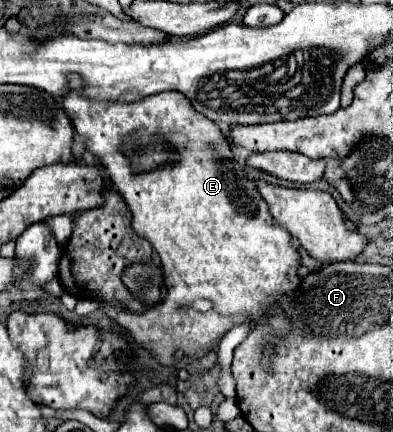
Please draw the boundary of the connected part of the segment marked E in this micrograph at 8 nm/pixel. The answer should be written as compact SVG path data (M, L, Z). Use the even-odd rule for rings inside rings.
M68 74L68 92L62 96L62 104L76 132L84 138L86 150L100 160L108 178L128 204L128 210L132 212L132 230L148 240L162 260L166 282L170 282L166 300L158 308L142 314L124 312L116 316L116 322L128 328L144 348L152 350L158 362L166 364L168 354L174 354L176 350L184 350L188 356L204 356L212 342L224 336L234 324L240 324L250 316L254 316L256 322L260 316L268 314L282 294L296 290L300 284L300 262L296 248L290 244L290 234L274 224L268 204L258 194L254 182L240 170L240 162L234 158L218 124L196 112L182 92L158 92L136 102L92 100L84 96L84 82L80 76ZM158 138L168 144L172 162L148 172L134 172L132 160L122 152L122 146L138 140L140 146L136 146L136 150L142 150L152 146Z

